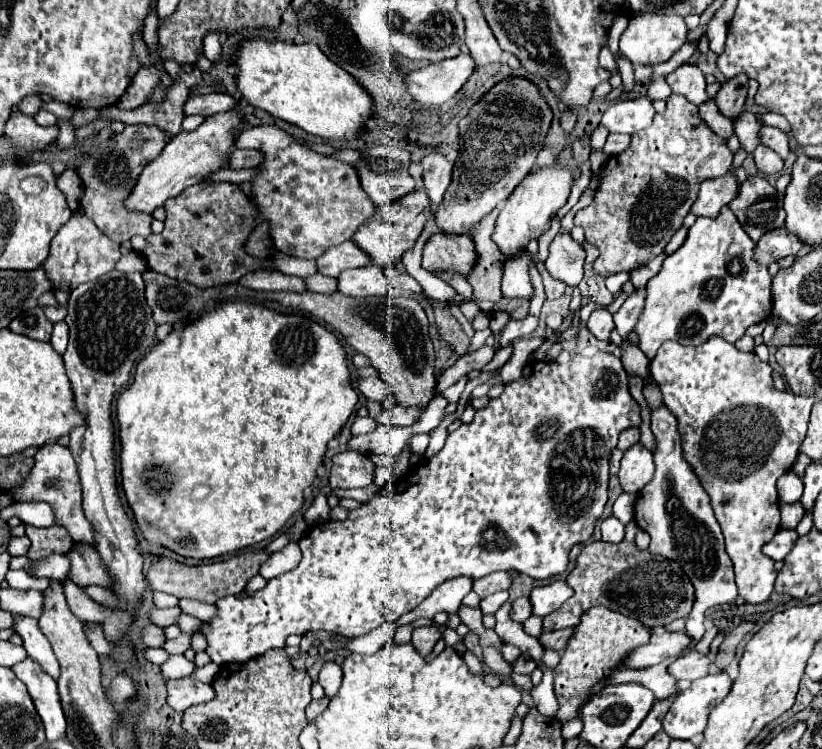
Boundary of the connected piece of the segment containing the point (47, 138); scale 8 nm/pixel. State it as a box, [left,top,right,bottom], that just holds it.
[4,113,58,159]

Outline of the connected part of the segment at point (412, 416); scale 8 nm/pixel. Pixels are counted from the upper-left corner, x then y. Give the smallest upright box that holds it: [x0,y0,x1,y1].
[376,405,416,427]

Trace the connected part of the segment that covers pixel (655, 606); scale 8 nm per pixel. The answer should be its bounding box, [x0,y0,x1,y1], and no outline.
[542,521,694,631]

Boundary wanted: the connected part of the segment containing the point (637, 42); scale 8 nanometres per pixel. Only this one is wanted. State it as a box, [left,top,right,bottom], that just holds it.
[620,13,688,65]

